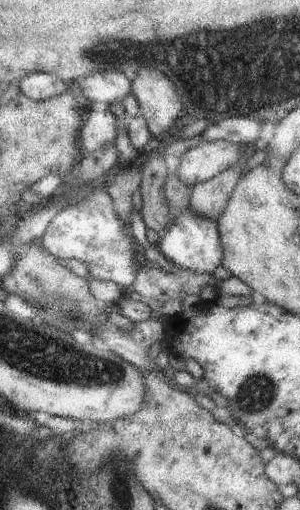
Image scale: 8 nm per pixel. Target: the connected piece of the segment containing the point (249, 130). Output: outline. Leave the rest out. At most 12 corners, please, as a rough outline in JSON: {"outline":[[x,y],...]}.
{"outline":[[227,117],[211,123],[198,143],[258,143],[262,122]]}

